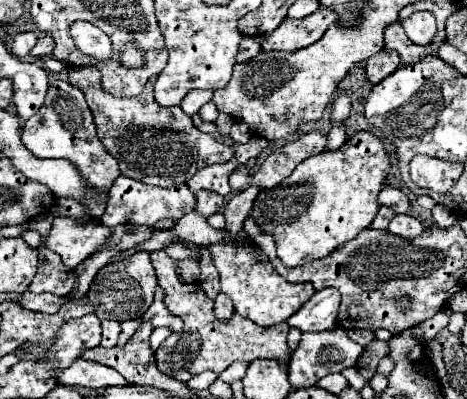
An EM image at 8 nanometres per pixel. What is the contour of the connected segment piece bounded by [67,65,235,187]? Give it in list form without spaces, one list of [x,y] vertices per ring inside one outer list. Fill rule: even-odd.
[[[69,65],[69,83],[79,87],[89,103],[95,117],[97,137],[103,141],[105,149],[119,161],[123,175],[137,179],[147,185],[169,187],[175,183],[185,183],[203,165],[227,163],[235,155],[235,149],[223,139],[217,141],[207,133],[201,133],[191,117],[183,113],[181,107],[161,107],[153,97],[153,85],[157,75],[153,75],[141,95],[129,99],[117,99],[101,89],[101,73],[95,65]]]

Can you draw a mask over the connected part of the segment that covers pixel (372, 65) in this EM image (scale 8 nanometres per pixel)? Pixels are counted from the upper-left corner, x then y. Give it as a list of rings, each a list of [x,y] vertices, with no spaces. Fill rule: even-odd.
[[[385,49],[365,61],[367,79],[369,79],[373,85],[375,85],[377,81],[383,81],[385,77],[389,77],[391,71],[395,71],[397,67],[399,67],[399,55],[397,55],[397,53],[389,53],[389,51],[385,51]]]

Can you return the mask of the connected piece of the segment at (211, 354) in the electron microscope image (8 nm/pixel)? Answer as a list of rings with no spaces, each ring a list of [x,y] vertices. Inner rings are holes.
[[[153,251],[151,263],[155,267],[159,285],[165,291],[165,305],[171,311],[171,315],[177,315],[183,319],[183,329],[179,333],[173,333],[155,353],[157,367],[161,373],[185,383],[191,377],[203,373],[203,371],[225,371],[235,361],[253,361],[253,359],[289,359],[289,347],[287,347],[287,333],[289,325],[279,323],[277,327],[259,327],[253,321],[233,315],[231,321],[219,321],[213,313],[213,301],[205,295],[203,287],[199,283],[185,285],[179,281],[175,273],[175,261],[163,253]]]

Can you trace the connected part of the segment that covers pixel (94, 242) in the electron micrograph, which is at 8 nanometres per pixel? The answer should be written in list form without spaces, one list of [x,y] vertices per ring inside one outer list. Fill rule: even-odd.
[[[55,217],[53,229],[47,237],[47,247],[61,255],[63,263],[71,269],[75,269],[83,259],[97,253],[113,235],[113,229],[105,227],[103,223],[91,219],[91,221],[77,221],[81,225],[81,231],[67,231],[67,221]]]

